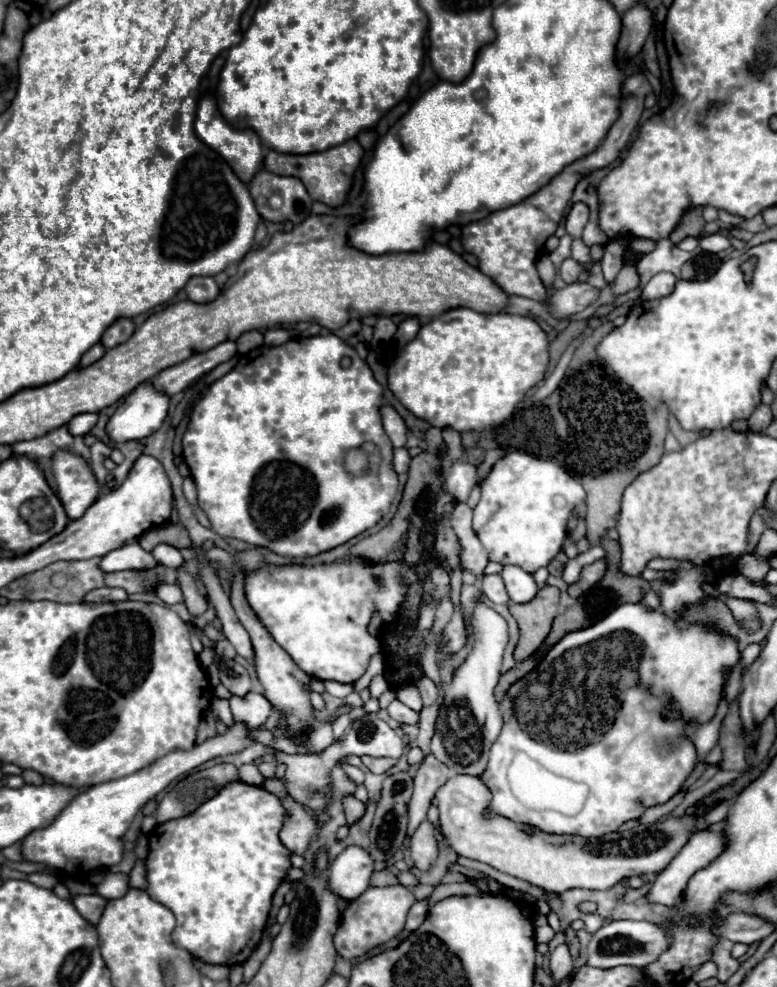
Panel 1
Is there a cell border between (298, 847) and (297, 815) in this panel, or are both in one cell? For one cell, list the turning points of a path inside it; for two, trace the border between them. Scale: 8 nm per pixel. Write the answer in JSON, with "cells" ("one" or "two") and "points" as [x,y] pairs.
{"cells":"one","points":[[300,843]]}

